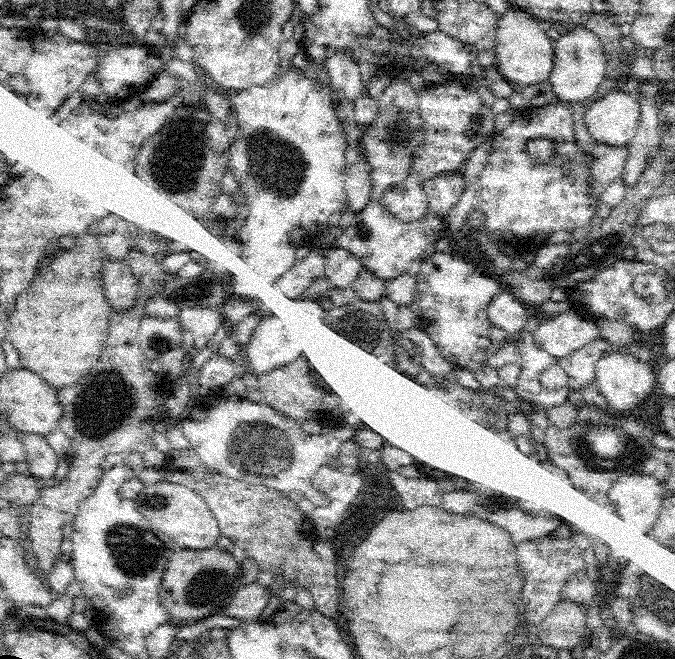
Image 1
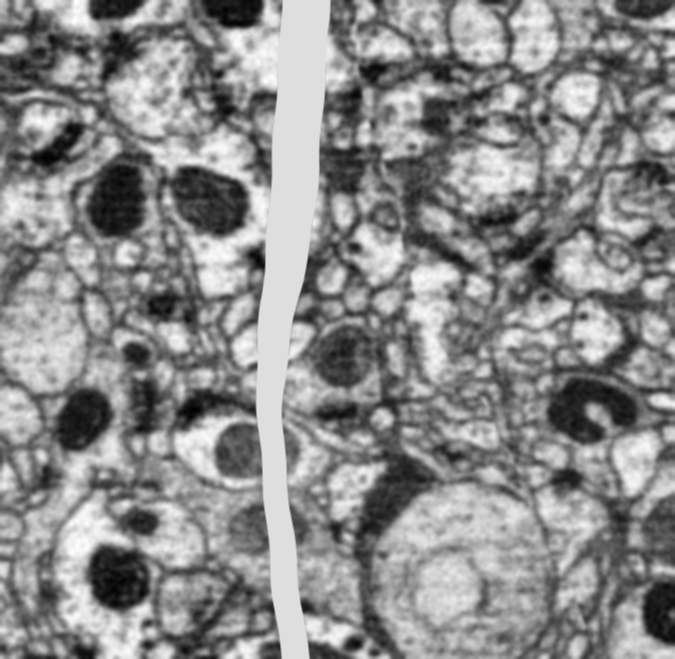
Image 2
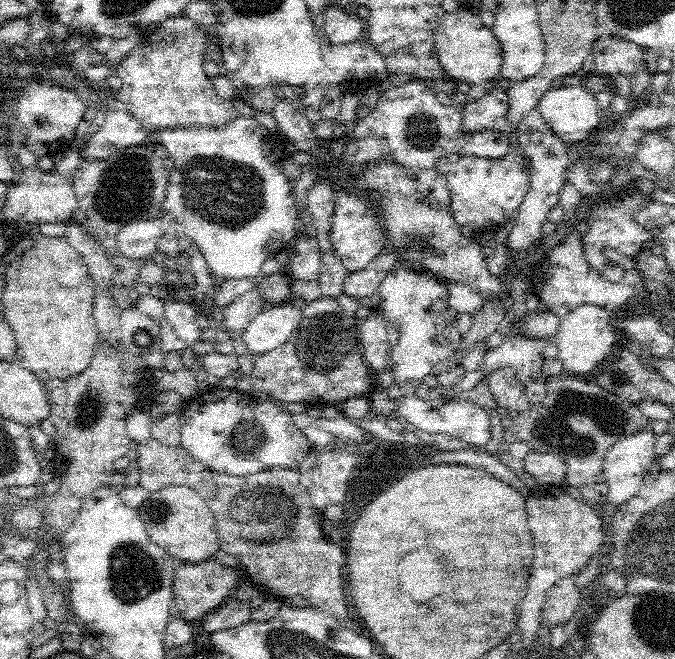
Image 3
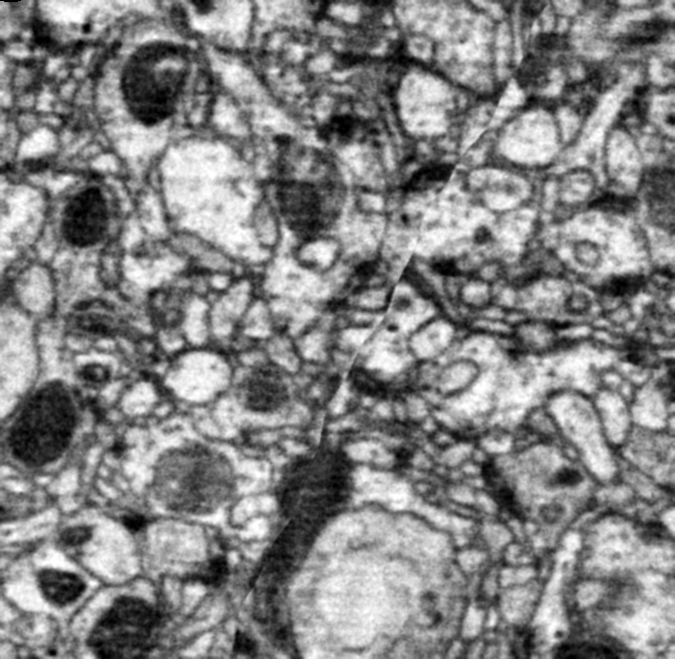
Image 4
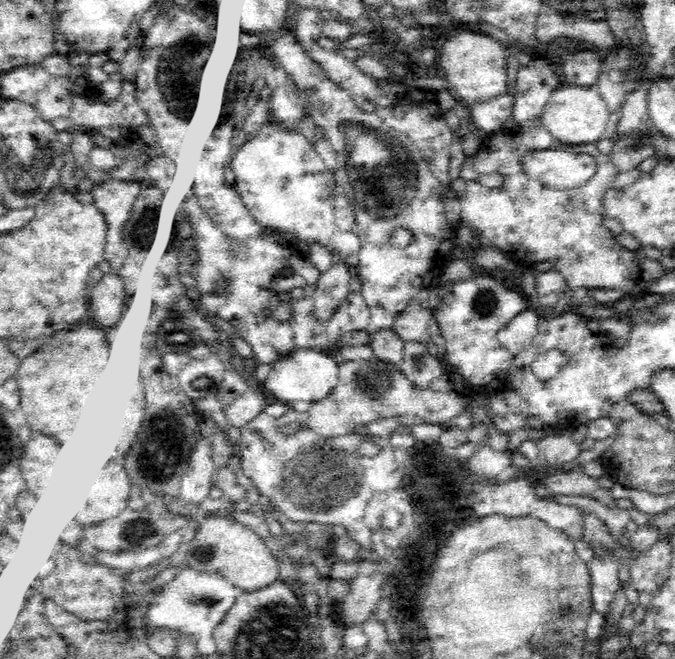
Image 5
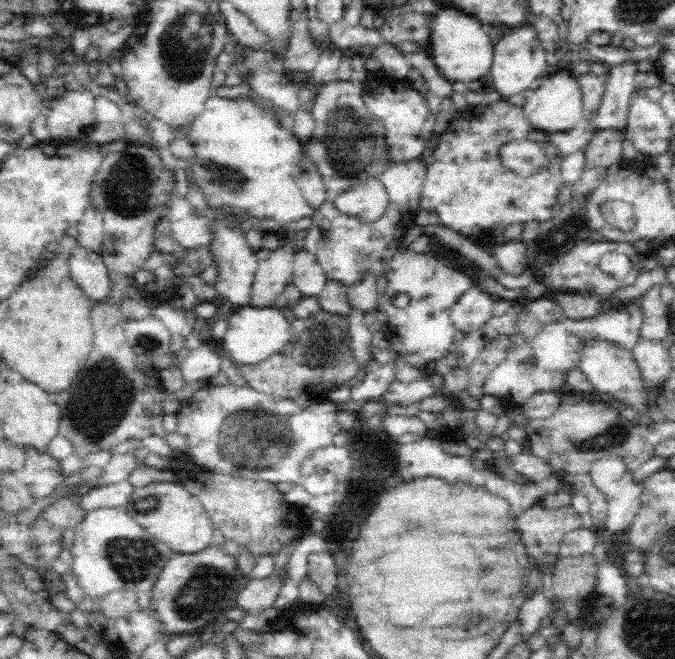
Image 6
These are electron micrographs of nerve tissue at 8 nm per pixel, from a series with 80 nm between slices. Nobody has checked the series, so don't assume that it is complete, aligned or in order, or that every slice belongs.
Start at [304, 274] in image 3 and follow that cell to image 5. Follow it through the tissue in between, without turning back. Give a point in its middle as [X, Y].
[353, 316]

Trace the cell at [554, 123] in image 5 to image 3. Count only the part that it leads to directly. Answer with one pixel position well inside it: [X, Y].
[572, 112]

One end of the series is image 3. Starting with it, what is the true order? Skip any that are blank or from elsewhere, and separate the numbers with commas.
3, 2, 1, 6, 4, 5

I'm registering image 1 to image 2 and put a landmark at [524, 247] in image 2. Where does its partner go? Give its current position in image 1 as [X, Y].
[553, 272]

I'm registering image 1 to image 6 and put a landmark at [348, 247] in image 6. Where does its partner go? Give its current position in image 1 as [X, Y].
[385, 246]

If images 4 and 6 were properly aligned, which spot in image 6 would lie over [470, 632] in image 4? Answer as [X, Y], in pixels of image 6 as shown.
[532, 601]

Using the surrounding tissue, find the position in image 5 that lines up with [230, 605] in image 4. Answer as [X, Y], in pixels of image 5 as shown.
[377, 597]

